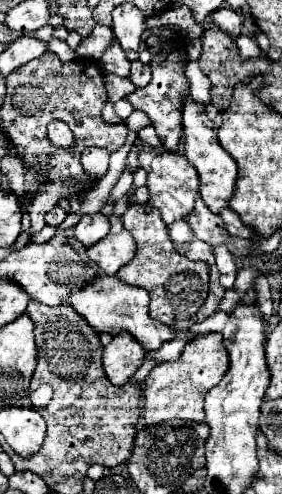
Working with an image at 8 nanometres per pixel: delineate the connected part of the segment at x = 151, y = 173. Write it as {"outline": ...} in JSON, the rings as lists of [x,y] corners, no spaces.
{"outline":[[[142,143],[138,149],[138,165],[148,173],[146,187],[148,187],[148,201],[146,207],[156,207],[162,213],[162,221],[170,225],[176,219],[184,219],[188,213],[192,213],[194,199],[198,197],[200,179],[196,169],[186,161],[184,155],[178,153],[158,153],[154,147]]]}

